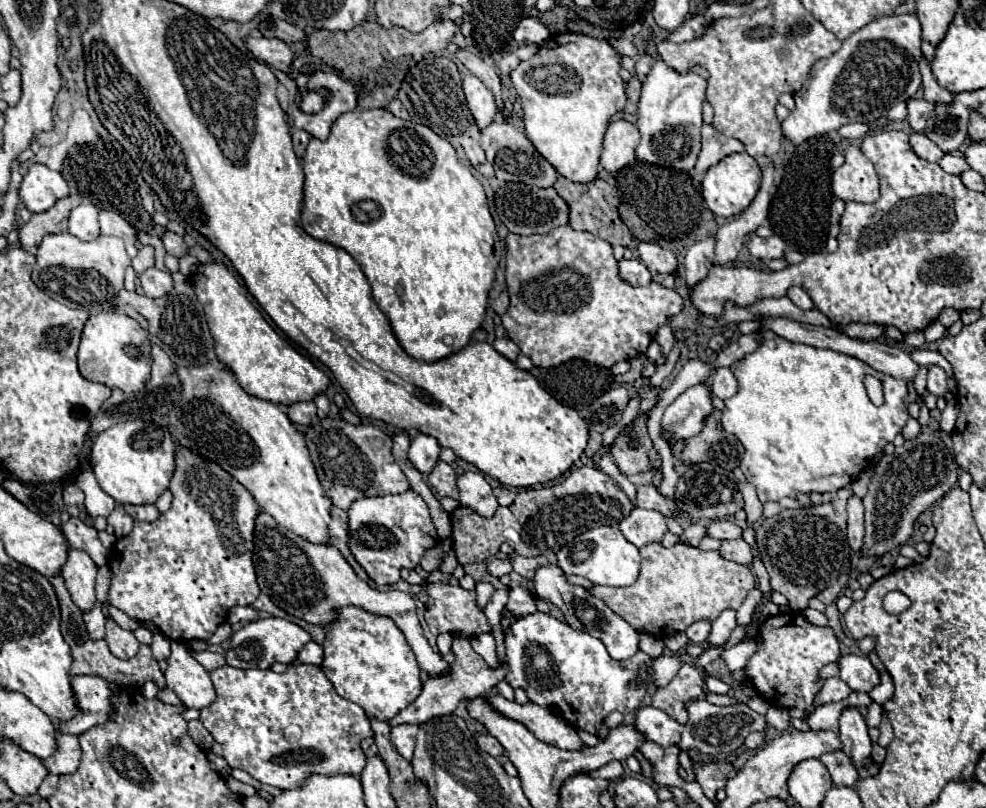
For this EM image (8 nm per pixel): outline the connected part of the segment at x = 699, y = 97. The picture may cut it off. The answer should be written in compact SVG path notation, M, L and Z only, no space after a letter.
M651 33L645 41L645 53L653 57L653 67L647 73L643 85L641 85L641 97L639 97L639 119L637 129L641 133L641 141L637 145L637 157L641 161L661 165L661 167L673 167L679 171L693 171L693 165L697 161L697 155L701 151L701 107L705 101L705 89L707 81L693 73L677 73L671 69L657 51L657 39Z

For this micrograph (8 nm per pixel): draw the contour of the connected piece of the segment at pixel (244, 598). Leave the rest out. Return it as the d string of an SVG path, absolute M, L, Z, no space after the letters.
M177 447L175 461L177 467L169 487L173 493L171 509L153 523L135 521L133 531L113 545L117 565L109 565L113 579L107 601L135 621L157 625L171 641L209 639L213 631L227 621L231 607L253 605L259 597L253 567L253 521L259 507L251 493L219 465L213 465L181 447Z

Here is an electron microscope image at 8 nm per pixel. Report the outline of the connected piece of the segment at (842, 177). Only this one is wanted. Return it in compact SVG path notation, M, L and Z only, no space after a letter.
M855 145L845 149L845 163L835 169L831 187L843 201L873 203L879 197L879 177L875 167Z

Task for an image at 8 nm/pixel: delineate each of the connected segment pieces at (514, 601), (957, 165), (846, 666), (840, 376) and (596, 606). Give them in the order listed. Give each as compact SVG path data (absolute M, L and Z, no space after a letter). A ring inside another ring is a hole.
M515 587L509 591L509 603L507 603L507 609L509 609L509 615L501 619L501 625L505 629L505 625L509 625L509 621L513 617L523 617L523 615L529 615L529 613L535 613L537 611L537 605L535 605L535 597L529 589L525 587Z
M943 155L939 165L945 173L951 173L951 175L961 175L965 169L969 169L969 165L965 165L965 159L955 155Z
M841 655L837 659L839 677L853 689L853 691L871 691L879 683L877 669L869 663L865 655Z
M773 331L761 333L763 343L759 345L759 349L729 367L737 379L739 391L733 397L725 399L725 409L721 411L723 429L735 435L745 447L743 461L739 465L745 479L755 485L757 495L763 503L779 501L781 497L809 495L811 491L831 493L851 485L851 481L869 467L873 455L887 443L891 443L907 423L909 413L903 401L907 395L907 381L879 373L867 363L859 359L855 361L853 357L831 349L791 343L775 335ZM865 375L873 375L883 383L885 403L881 407L875 407L865 393Z
M549 563L549 565L539 567L535 571L533 583L535 583L535 595L539 599L553 603L563 613L563 617L567 619L567 623L573 629L585 631L585 633L601 639L613 659L619 659L619 661L629 659L639 651L639 633L625 619L621 619L617 613L613 613L601 599L593 597L585 587L569 583L565 573L561 571L561 567L557 567L557 563Z

